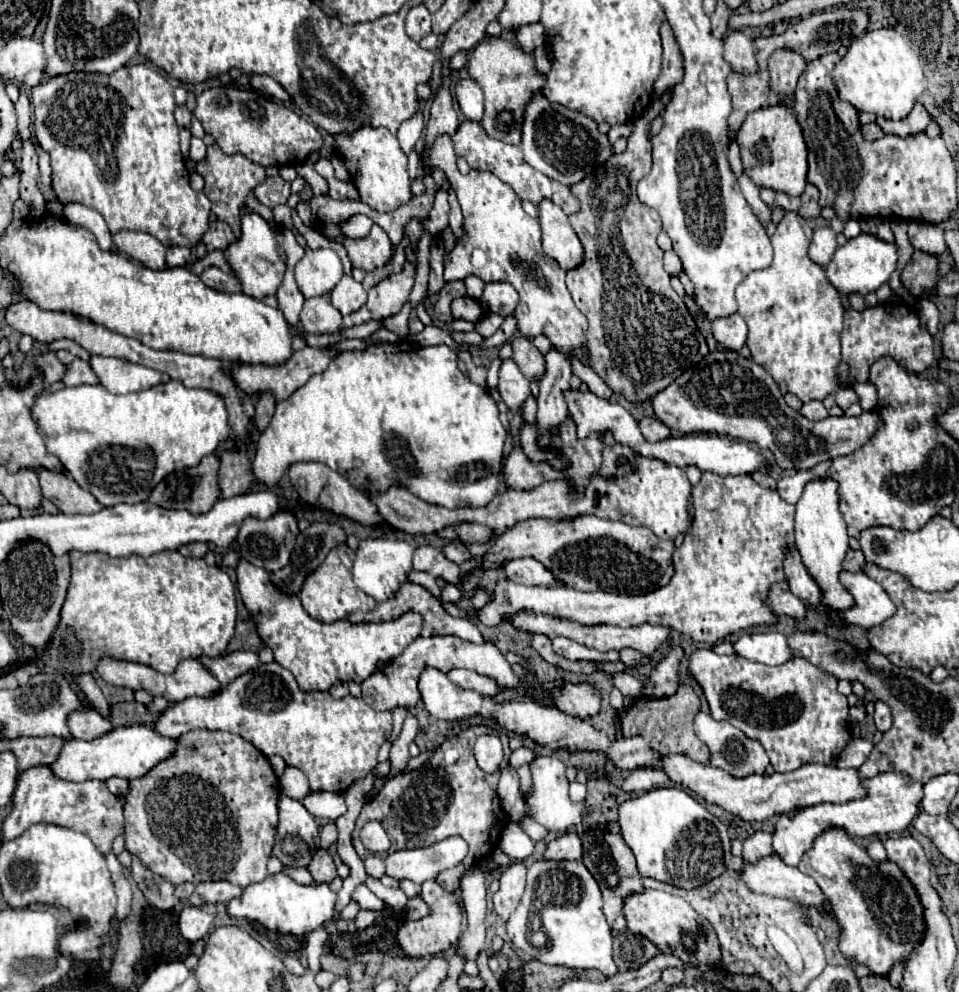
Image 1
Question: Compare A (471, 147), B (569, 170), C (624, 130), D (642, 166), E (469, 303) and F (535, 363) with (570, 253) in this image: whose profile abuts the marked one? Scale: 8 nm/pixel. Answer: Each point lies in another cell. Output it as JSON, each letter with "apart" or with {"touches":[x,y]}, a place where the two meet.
{"A":{"touches":[554,204]},"B":"apart","C":"apart","D":{"touches":[580,244]},"E":"apart","F":"apart"}

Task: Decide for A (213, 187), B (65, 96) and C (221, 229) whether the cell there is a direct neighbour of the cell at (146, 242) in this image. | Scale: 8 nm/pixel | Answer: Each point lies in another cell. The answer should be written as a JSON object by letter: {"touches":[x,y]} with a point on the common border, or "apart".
{"A":"apart","B":{"touches":[142,232]},"C":"apart"}

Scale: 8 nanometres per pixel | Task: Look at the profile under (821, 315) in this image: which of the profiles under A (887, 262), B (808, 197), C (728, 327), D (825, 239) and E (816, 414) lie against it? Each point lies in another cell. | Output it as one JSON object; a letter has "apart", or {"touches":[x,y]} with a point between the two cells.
{"A":{"touches":[828,282]},"B":{"touches":[800,214]},"C":{"touches":[746,324]},"D":{"touches":[808,253]},"E":{"touches":[813,400]}}

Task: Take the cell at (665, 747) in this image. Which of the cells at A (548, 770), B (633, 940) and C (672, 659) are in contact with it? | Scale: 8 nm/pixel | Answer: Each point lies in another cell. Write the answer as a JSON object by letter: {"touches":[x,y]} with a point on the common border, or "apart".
{"A":"apart","B":"apart","C":{"touches":[660,696]}}

